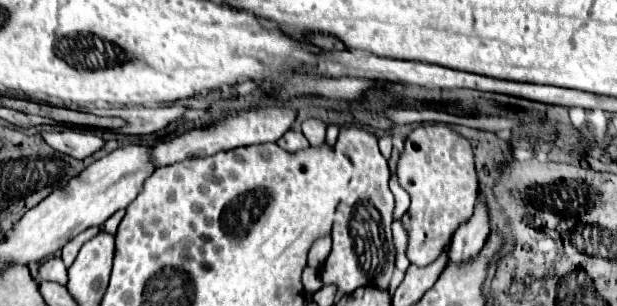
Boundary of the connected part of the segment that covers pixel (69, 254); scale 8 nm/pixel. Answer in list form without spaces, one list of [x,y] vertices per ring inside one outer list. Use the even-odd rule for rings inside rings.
[[[97,226],[87,228],[85,232],[77,234],[73,240],[69,240],[69,242],[65,244],[65,248],[62,249],[61,258],[63,262],[65,262],[65,266],[67,266],[67,268],[73,264],[73,260],[75,260],[75,256],[77,256],[77,252],[79,252],[79,248],[81,248],[87,240],[91,240],[99,230],[101,230],[101,228],[97,228]]]

